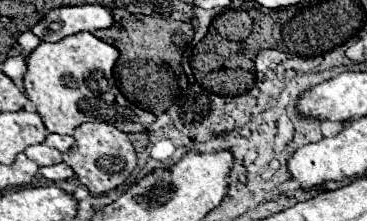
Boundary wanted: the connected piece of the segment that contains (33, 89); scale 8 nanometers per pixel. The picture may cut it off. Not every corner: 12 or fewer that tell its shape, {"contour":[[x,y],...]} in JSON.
{"contour":[[89,32],[25,56],[23,86],[49,132],[155,116],[117,90],[119,50]]}

